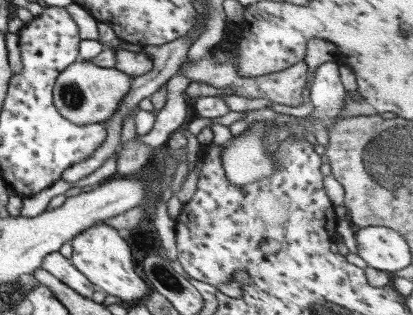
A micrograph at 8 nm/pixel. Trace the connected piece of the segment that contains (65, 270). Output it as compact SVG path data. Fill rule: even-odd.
M53 252L43 258L42 268L60 279L65 285L75 290L79 295L91 298L95 287L83 275L69 259L65 258L60 252Z

